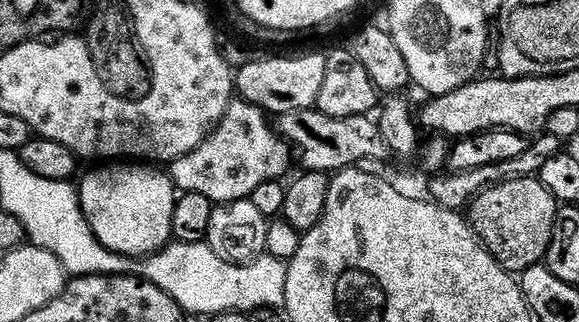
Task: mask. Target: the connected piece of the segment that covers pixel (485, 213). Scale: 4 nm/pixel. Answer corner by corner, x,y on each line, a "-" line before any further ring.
535,175
519,176
518,178
510,178
509,180
499,180
497,184
492,184
489,188
483,188
480,193
473,197
471,203
467,205
466,220
472,231
476,233
480,243
483,244
487,252
499,262
500,266
505,268
508,272
518,274
523,268
529,268
531,264
539,264
543,261
544,255
546,254
546,246
550,242
550,230
554,226
554,214
556,213
557,207
558,201
556,197
550,194
550,190
539,178

